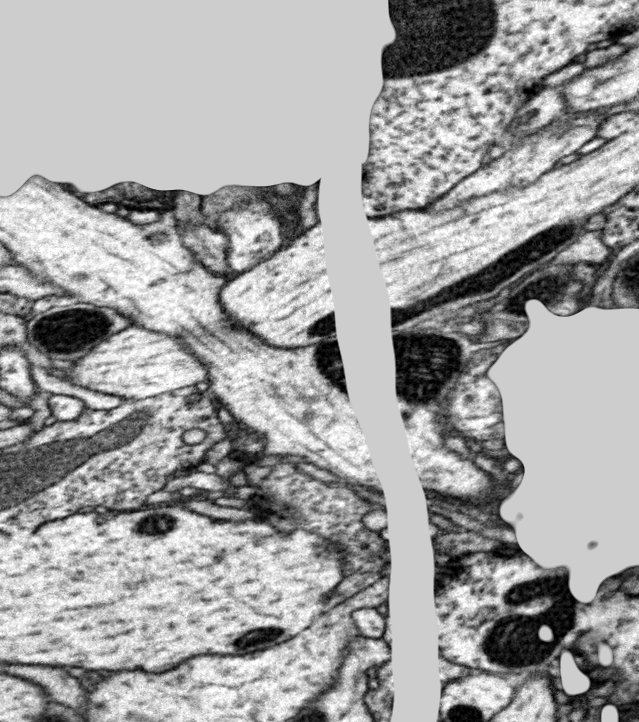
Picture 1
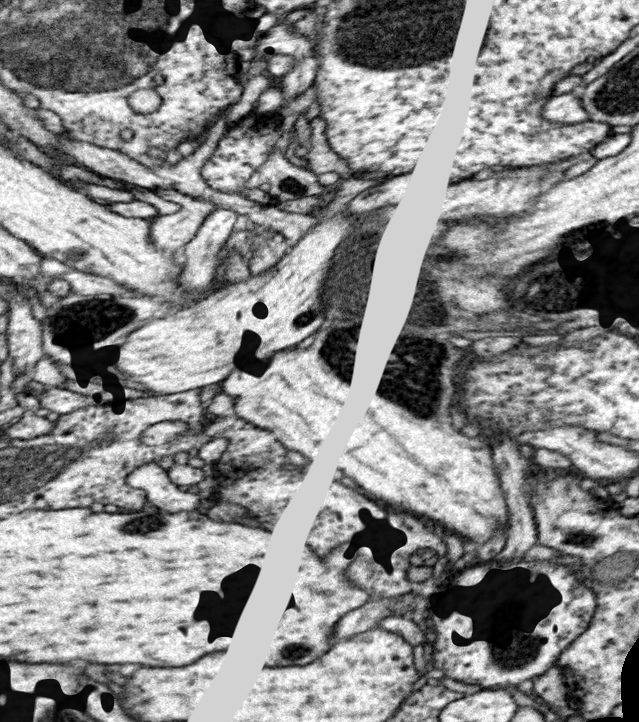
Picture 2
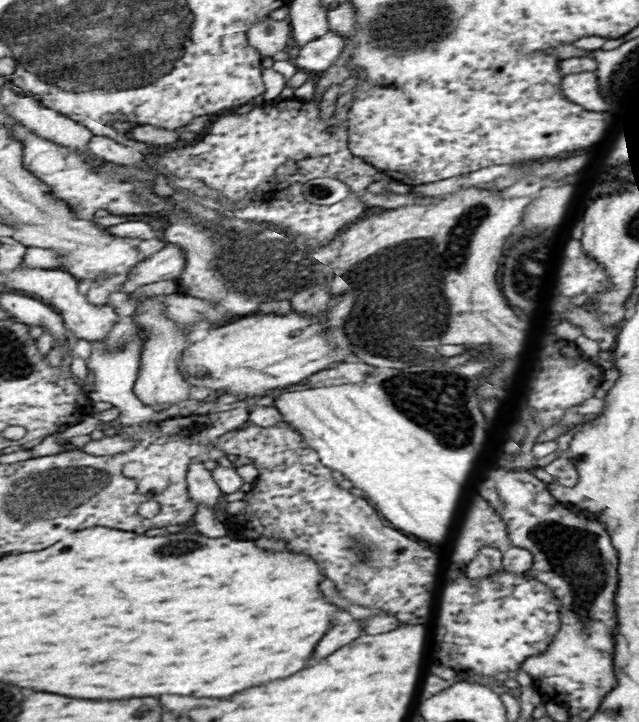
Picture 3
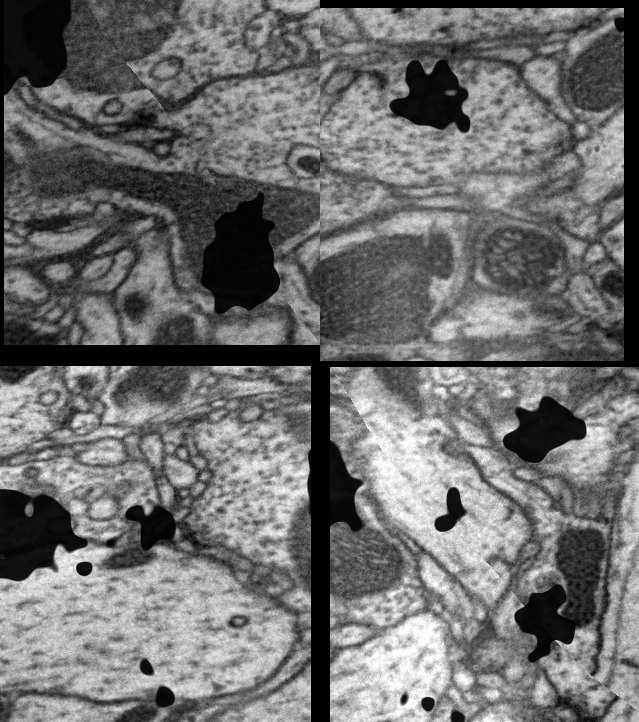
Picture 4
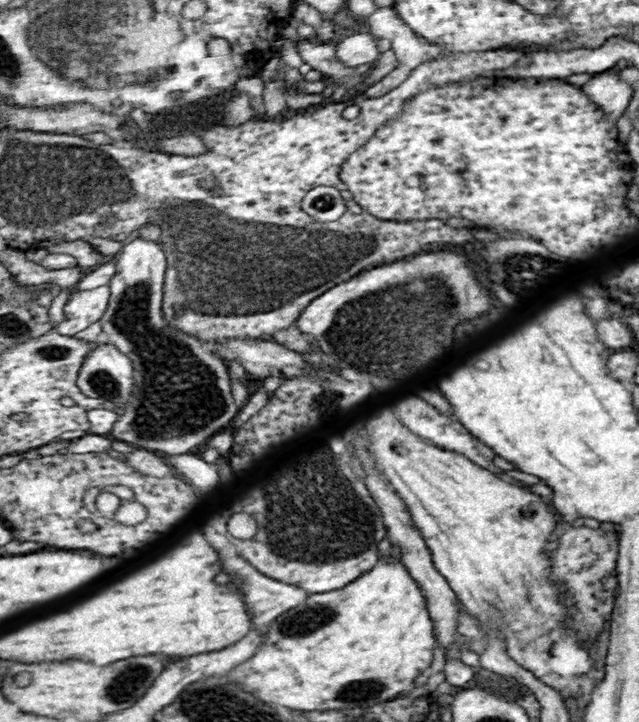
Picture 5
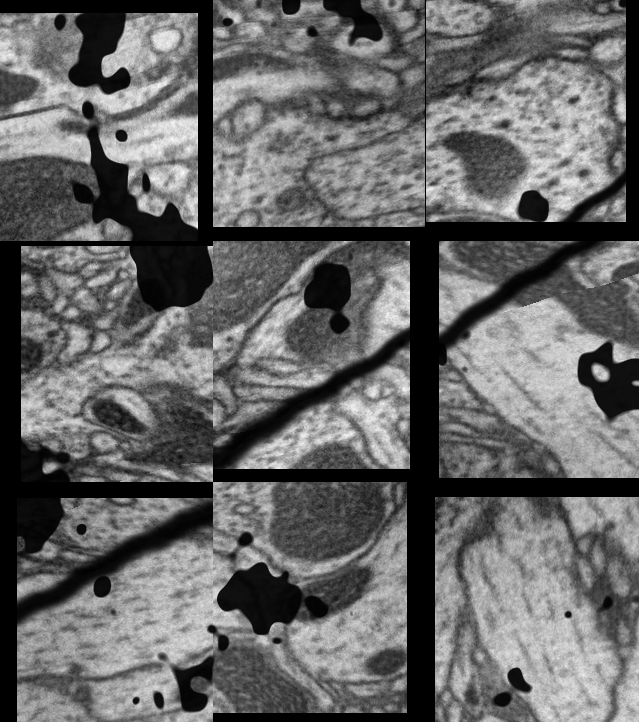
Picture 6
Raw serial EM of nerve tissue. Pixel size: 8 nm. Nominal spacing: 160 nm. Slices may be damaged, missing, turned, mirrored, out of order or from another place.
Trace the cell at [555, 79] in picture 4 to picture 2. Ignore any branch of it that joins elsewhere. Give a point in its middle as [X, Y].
[566, 109]

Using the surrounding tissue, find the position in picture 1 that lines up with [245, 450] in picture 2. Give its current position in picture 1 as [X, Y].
[243, 453]

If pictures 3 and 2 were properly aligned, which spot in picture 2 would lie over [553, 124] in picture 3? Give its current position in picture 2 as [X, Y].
[555, 136]

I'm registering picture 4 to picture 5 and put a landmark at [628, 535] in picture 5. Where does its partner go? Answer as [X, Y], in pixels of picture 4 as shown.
[623, 538]

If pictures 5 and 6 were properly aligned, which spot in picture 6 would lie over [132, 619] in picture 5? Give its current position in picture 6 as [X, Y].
[187, 624]

